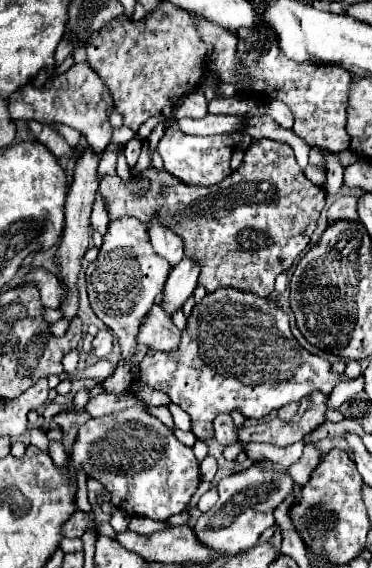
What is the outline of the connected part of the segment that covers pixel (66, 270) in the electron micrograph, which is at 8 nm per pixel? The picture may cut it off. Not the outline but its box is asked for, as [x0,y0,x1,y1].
[58,147,100,319]

